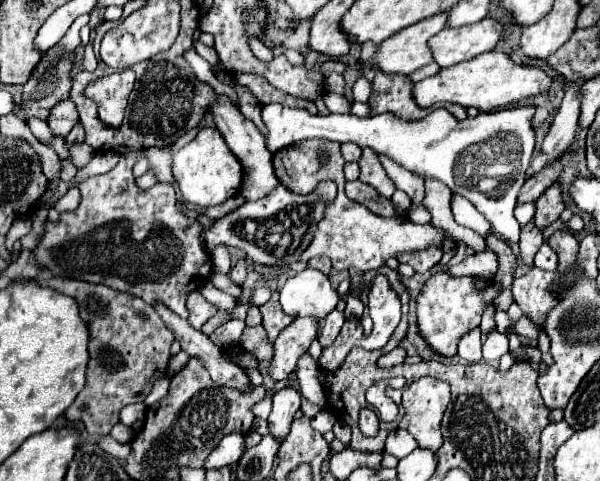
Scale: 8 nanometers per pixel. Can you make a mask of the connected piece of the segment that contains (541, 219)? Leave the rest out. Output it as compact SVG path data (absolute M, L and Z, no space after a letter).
M551 185L535 203L535 225L537 229L545 229L549 227L551 223L555 223L561 215L561 211L565 209L563 207L563 197L561 197L561 187L559 185Z

